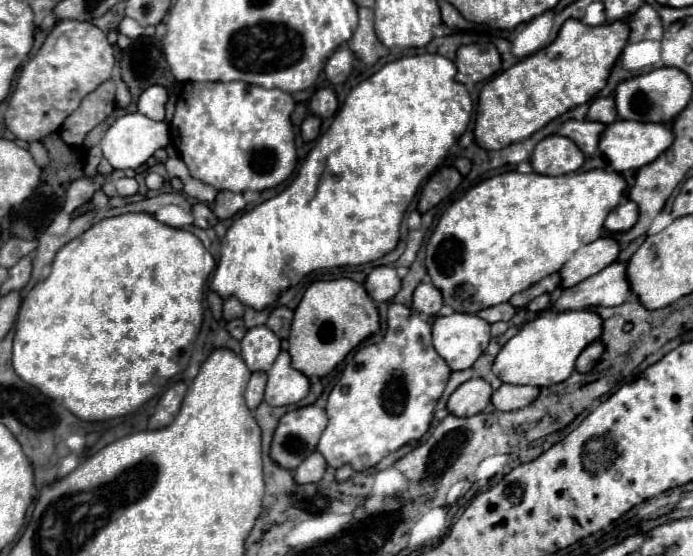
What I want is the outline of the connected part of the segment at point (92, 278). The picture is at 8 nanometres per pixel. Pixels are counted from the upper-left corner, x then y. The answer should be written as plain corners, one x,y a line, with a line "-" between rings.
125,213
125,215
109,217
95,223
89,231
75,237
73,241
69,241
65,247
57,251
55,261
51,265
51,275
43,283
37,283
29,291
29,295
23,299
17,325
15,325
15,337
13,337
15,373
25,383
37,387
43,395
57,401
59,405
69,409
73,415
85,421
105,421
105,419
113,419
113,417
121,417
121,415
137,411
157,393
163,393
167,387
167,381
187,367
191,359
191,351
193,351
191,343
195,341
201,329
201,321
203,321
203,289
206,288
209,275
213,273
215,267
215,259
191,231
169,227
157,221
151,213

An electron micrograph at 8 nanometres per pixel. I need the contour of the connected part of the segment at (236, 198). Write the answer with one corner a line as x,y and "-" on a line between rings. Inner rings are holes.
221,191
217,193
217,199
213,203
213,213
219,219
231,219
233,215
241,213
245,209
245,199
239,193
231,193
231,191

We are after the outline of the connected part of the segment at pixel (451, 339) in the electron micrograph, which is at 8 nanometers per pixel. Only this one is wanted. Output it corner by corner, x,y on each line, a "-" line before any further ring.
453,313
433,323
433,347
451,371
473,367
489,345
489,323
477,315

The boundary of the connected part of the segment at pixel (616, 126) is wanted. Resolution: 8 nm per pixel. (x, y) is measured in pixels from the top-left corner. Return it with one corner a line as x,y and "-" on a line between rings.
619,119
613,125
607,125
605,135
601,135
601,143
599,149
609,161
611,169
615,171
627,171
627,169
639,169
647,163
651,163
653,159
657,159
663,151
667,151
673,145
673,131
671,127
663,125
663,123
641,123
641,121
625,121

